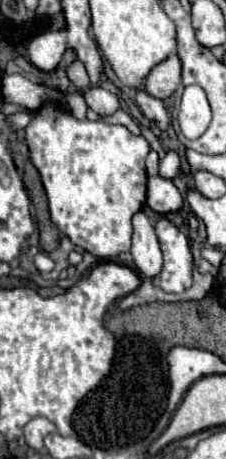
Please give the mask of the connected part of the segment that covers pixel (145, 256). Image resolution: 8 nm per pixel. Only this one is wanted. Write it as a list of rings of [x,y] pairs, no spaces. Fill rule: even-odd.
[[[143,211],[133,215],[131,255],[133,255],[137,269],[145,277],[153,279],[161,271],[163,259],[161,259],[161,249],[159,249],[159,241],[155,235],[155,227]]]

